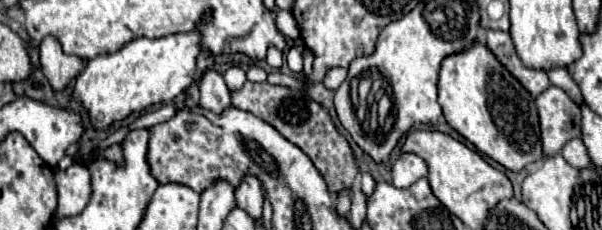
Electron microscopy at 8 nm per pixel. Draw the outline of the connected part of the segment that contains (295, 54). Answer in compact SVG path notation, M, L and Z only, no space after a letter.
M293 46L289 48L289 54L287 54L287 66L297 74L297 76L303 76L303 56L301 56L303 48L299 46Z

